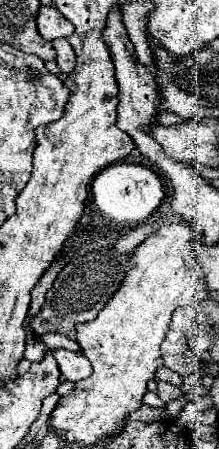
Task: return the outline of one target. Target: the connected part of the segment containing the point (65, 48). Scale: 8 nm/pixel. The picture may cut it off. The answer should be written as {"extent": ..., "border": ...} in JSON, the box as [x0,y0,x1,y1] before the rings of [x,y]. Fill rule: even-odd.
{"extent":[52,38,76,74],"border":[[[60,38],[60,40],[54,40],[52,46],[54,46],[56,54],[58,54],[56,64],[60,66],[60,70],[62,70],[64,74],[70,74],[70,72],[74,70],[74,66],[76,66],[76,54],[74,54],[70,42],[64,40],[64,38]]]}

